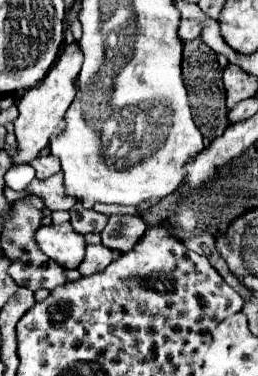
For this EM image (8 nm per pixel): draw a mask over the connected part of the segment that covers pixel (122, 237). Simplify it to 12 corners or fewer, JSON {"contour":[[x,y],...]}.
{"contour":[[111,215],[103,245],[129,251],[145,233],[137,215]]}

